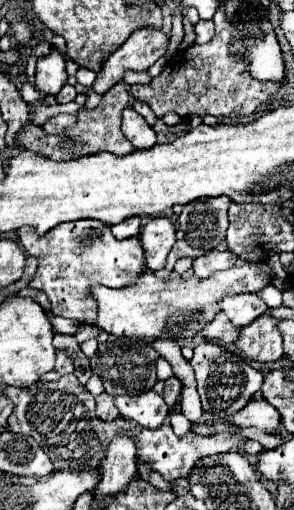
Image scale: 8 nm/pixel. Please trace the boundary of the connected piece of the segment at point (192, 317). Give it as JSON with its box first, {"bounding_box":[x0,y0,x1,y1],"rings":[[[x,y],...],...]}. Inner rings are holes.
{"bounding_box":[93,264,273,338],"rings":[[[243,264],[229,270],[215,272],[209,278],[157,278],[151,270],[143,274],[141,282],[135,282],[127,288],[107,288],[93,286],[93,298],[99,304],[99,316],[95,326],[101,330],[127,336],[127,338],[179,338],[179,336],[195,336],[201,322],[209,322],[215,318],[217,300],[227,294],[241,292],[259,292],[271,282],[273,270],[269,266],[253,266]]]}

